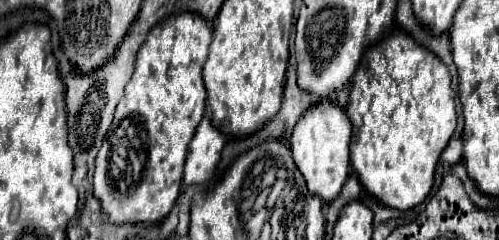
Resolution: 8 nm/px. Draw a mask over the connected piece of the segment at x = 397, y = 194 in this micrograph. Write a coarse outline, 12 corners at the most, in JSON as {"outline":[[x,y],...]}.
{"outline":[[389,32],[351,80],[351,166],[397,210],[457,126],[447,66]]}

